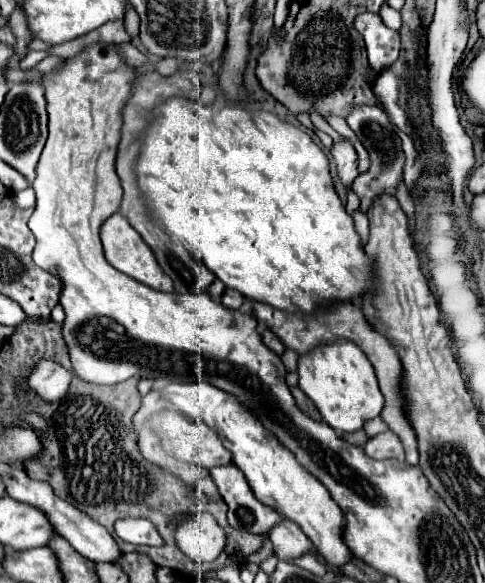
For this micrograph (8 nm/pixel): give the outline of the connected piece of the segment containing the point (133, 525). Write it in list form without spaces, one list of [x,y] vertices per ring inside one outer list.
[[[122,518],[116,522],[116,534],[124,540],[124,542],[132,542],[132,544],[148,544],[148,546],[162,546],[164,540],[158,534],[158,530],[154,526],[146,526],[150,522],[146,520],[136,520],[136,518]]]

